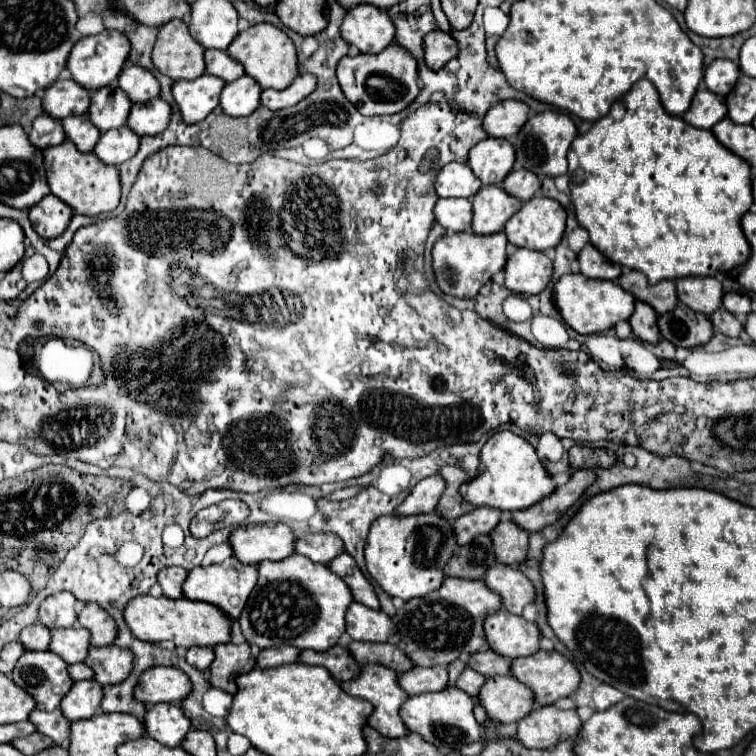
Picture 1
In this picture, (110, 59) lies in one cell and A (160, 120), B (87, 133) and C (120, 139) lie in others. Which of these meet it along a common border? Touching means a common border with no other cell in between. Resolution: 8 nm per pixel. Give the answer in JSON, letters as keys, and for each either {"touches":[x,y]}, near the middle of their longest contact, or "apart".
{"A":"apart","B":"apart","C":"apart"}

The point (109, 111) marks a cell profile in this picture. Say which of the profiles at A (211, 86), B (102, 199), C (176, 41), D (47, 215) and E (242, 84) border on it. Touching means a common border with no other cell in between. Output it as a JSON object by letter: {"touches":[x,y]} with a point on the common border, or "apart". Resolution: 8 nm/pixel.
{"A":"apart","B":"apart","C":"apart","D":"apart","E":"apart"}

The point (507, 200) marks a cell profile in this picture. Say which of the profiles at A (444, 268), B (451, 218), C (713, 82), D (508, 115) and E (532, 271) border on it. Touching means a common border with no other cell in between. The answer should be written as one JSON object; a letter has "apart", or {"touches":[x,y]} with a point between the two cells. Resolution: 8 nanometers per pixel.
{"A":{"touches":[485,235]},"B":{"touches":[470,215]},"C":"apart","D":"apart","E":"apart"}

